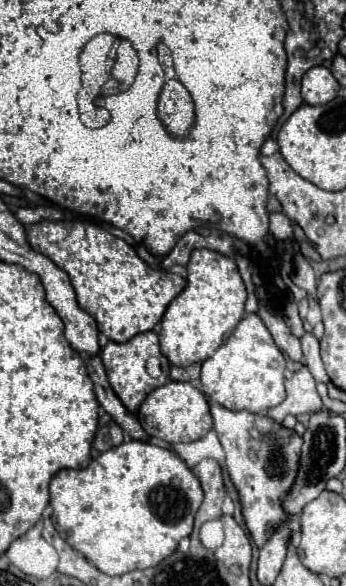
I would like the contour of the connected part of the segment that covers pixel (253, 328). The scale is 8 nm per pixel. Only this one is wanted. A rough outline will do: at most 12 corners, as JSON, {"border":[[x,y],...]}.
{"border":[[258,314],[202,364],[202,390],[254,414],[284,398],[286,362]]}

